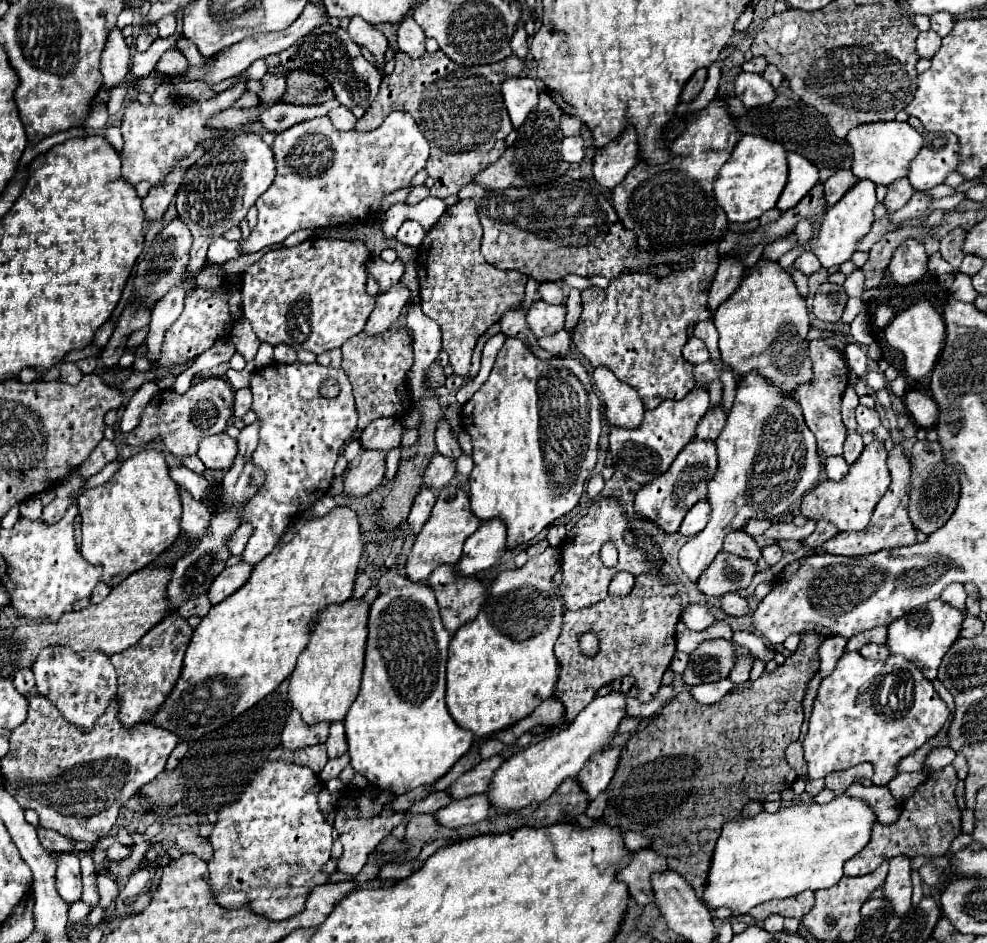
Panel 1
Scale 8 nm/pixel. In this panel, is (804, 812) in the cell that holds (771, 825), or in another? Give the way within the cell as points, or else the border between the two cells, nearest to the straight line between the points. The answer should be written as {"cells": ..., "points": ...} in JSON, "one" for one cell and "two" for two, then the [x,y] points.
{"cells":"one","points":[[789,828]]}

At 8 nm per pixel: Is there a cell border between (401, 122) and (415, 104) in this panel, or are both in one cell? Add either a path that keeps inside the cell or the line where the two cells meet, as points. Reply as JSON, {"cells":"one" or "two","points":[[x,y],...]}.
{"cells":"two","points":[[354,129],[357,131],[372,131],[380,127],[385,117],[393,111],[410,113],[416,119],[420,130],[430,143],[430,157],[425,168]]}

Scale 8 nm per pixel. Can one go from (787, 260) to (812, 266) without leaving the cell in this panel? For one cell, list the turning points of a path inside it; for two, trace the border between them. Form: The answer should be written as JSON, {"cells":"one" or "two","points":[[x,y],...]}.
{"cells":"two","points":[[793,265],[795,259],[803,251],[812,251],[819,258],[822,266]]}

